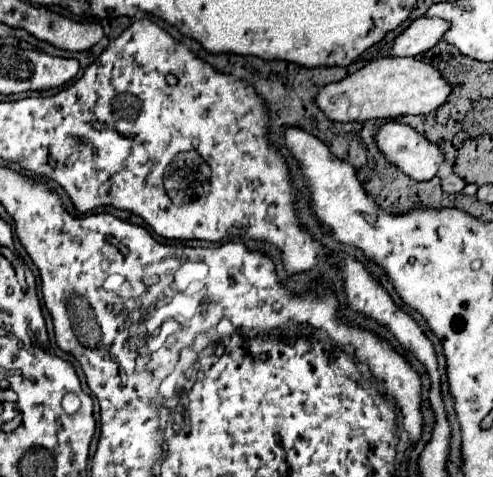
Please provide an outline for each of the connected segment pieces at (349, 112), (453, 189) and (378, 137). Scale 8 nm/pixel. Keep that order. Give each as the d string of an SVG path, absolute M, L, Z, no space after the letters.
M376 58L340 82L326 84L316 94L316 104L328 120L364 122L372 118L392 120L408 114L428 114L442 106L450 86L440 72L416 58Z
M450 174L446 178L440 178L440 184L442 184L442 190L446 194L458 194L466 186L466 182L460 176L456 176L456 174Z
M384 122L376 132L374 132L374 144L376 148L382 152L382 156L386 158L388 164L396 166L402 174L406 174L408 178L416 180L416 182L428 182L438 174L440 164L444 162L444 158L440 156L438 146L430 144L422 134L418 134L414 128L400 124L400 122Z

